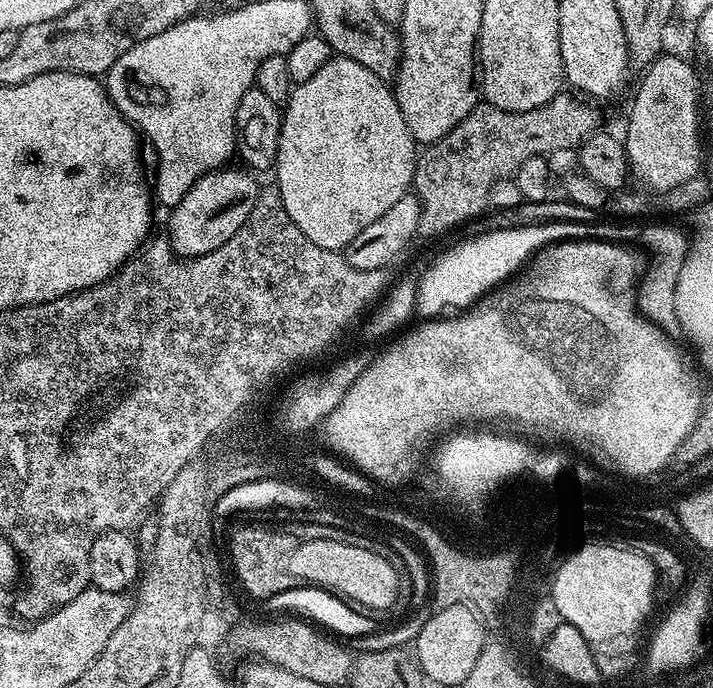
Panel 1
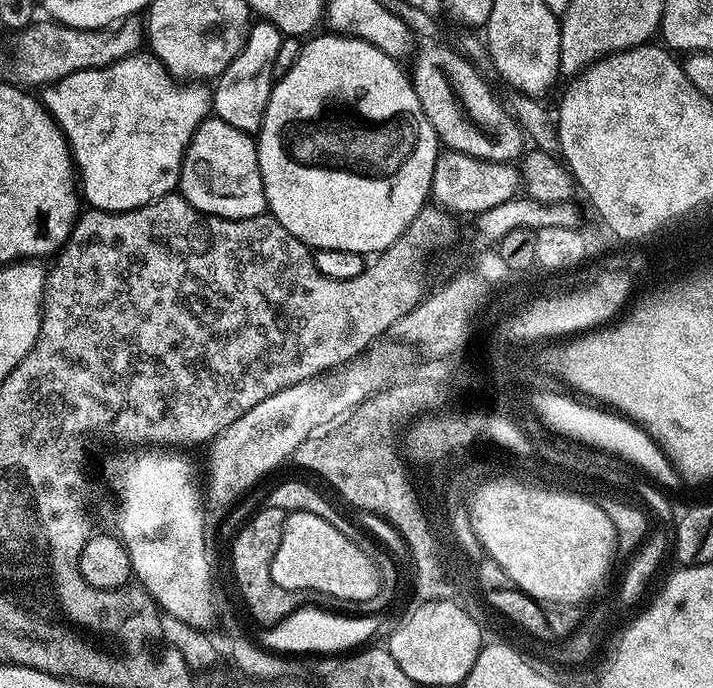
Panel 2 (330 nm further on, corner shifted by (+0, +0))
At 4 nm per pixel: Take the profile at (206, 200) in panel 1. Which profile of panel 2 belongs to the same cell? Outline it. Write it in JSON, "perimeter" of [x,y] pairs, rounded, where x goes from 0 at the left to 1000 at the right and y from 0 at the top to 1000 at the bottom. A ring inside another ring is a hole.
{"perimeter":[[[285,174],[264,208],[252,249],[250,279],[261,288],[261,294],[266,294],[266,299],[290,314],[338,320],[372,313],[376,295],[362,241],[359,203],[349,193],[328,189],[328,183],[310,174]]]}

